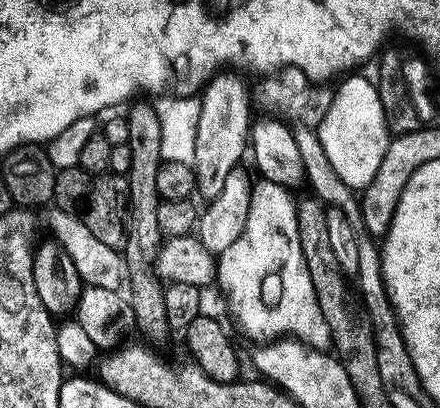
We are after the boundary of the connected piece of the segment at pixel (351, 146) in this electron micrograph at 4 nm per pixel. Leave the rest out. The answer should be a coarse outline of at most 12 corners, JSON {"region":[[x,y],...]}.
{"region":[[341,81],[316,131],[350,189],[370,185],[392,132],[377,83]]}

